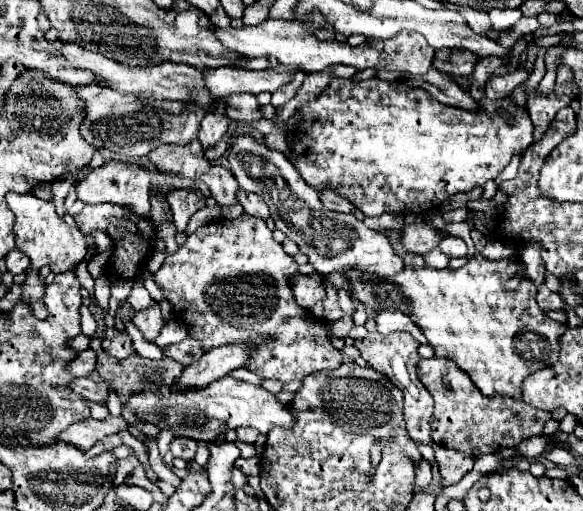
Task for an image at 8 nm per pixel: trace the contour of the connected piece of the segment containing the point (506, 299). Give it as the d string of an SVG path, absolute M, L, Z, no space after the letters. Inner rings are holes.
M390 230L388 240L396 254L404 258L404 270L396 278L390 278L390 288L376 288L382 304L408 314L424 332L434 356L454 360L484 396L506 394L522 400L522 380L558 360L558 338L566 330L566 324L550 320L538 306L536 286L528 282L526 274L520 290L504 290L504 278L520 274L518 270L524 266L512 260L486 260L482 254L476 254L458 270L436 270L420 254L404 250L400 230ZM392 290L398 290L408 304L392 304L388 298Z

